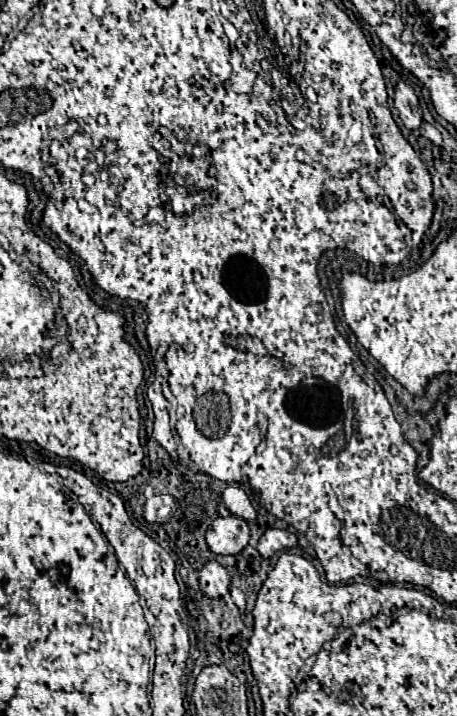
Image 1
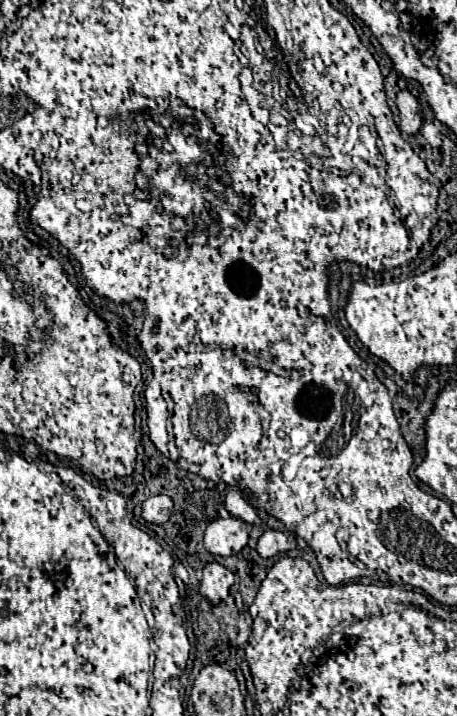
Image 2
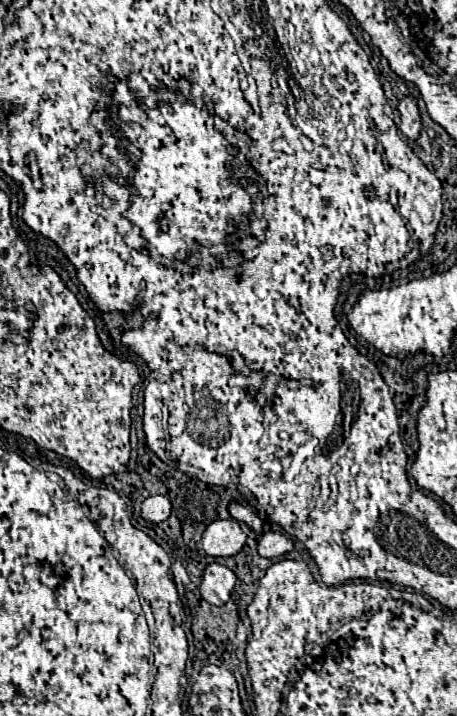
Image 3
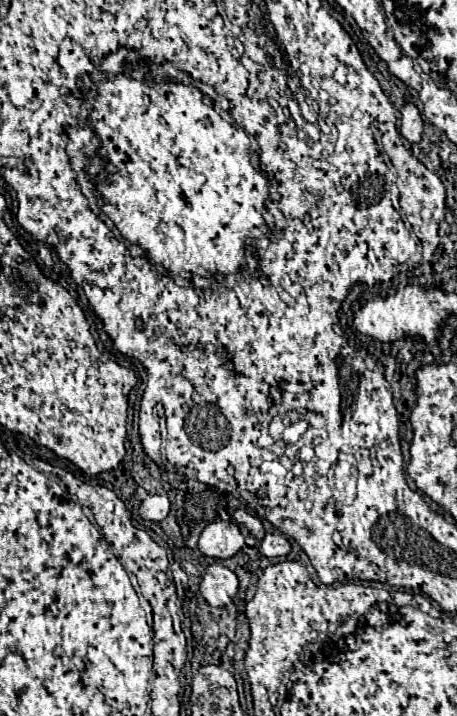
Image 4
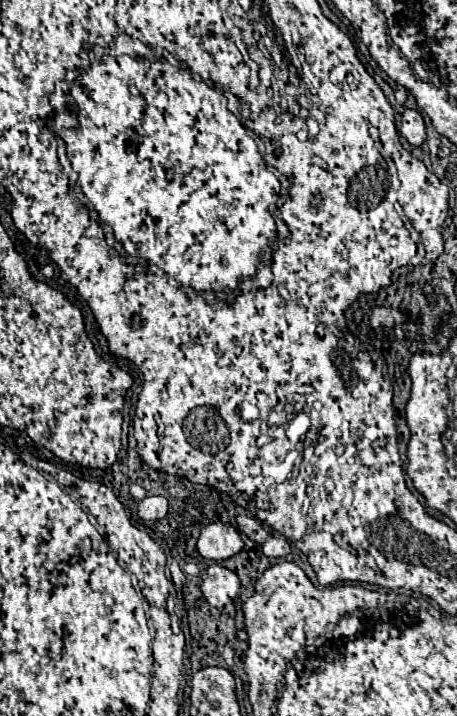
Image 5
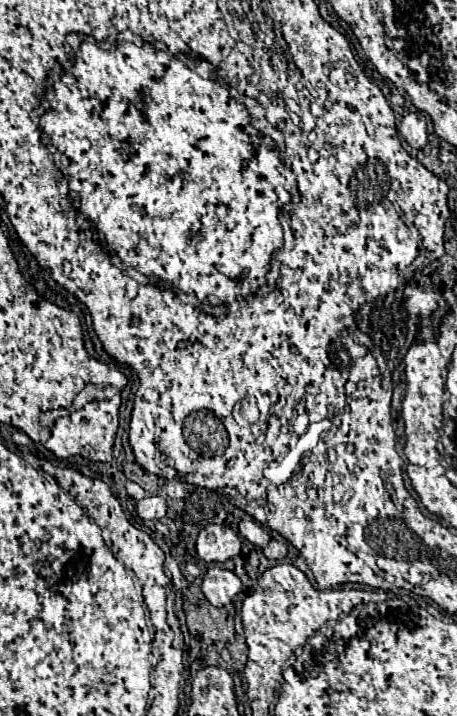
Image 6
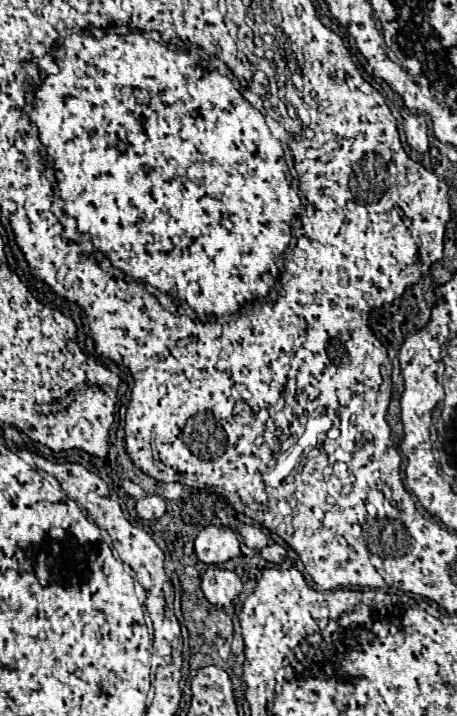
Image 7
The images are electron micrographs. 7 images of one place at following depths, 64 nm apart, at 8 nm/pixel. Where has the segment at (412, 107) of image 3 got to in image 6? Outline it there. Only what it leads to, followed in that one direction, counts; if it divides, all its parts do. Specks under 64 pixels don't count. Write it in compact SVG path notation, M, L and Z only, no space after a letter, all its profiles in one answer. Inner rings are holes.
M410 112L400 122L400 132L412 148L422 150L426 146L426 118L422 112Z

